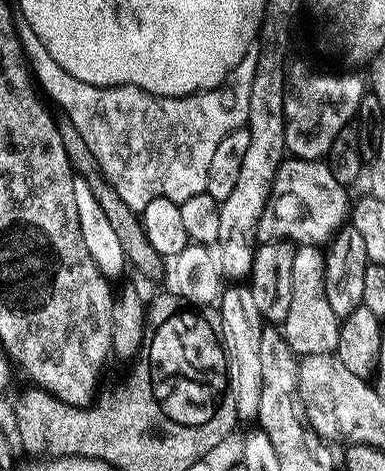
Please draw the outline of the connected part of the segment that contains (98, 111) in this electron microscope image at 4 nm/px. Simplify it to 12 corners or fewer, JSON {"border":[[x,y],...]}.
{"border":[[35,47],[118,196],[142,212],[205,193],[248,122],[253,71],[165,98],[86,84]]}

